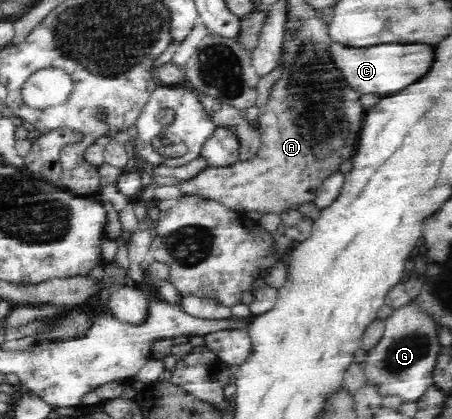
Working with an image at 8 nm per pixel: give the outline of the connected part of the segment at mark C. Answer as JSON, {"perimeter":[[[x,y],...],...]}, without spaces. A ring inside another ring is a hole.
{"perimeter":[[[341,43],[328,46],[328,57],[332,65],[339,70],[344,83],[355,93],[362,94],[396,94],[398,90],[410,86],[430,70],[430,58],[434,58],[434,46],[418,46],[398,44],[380,44],[367,48],[351,48]],[[398,74],[398,76],[396,76]]]}

